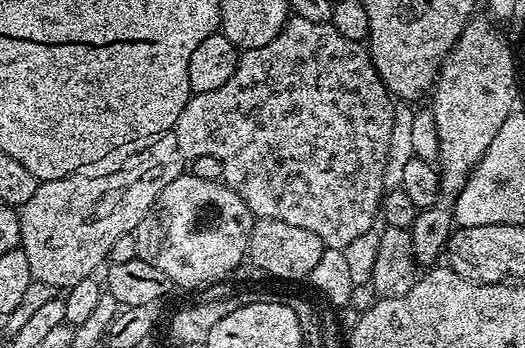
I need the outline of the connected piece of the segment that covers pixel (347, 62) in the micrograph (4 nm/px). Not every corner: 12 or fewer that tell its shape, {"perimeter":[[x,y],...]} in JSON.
{"perimeter":[[289,18],[188,100],[256,219],[343,251],[386,192],[367,46]]}

